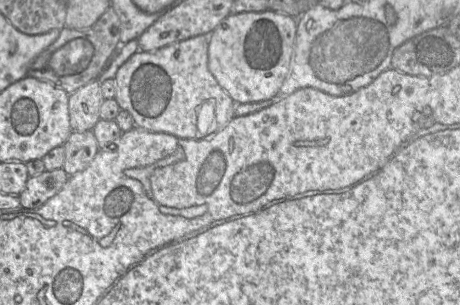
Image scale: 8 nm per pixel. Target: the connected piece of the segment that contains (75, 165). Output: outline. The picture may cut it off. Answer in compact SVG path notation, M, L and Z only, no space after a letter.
M92 130L72 132L63 144L65 160L63 169L71 176L89 166L100 148Z

